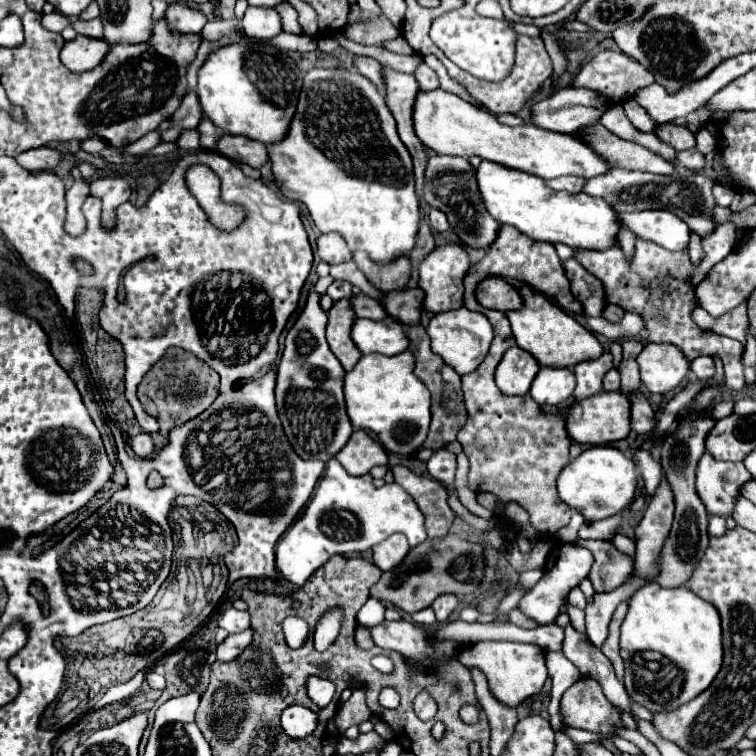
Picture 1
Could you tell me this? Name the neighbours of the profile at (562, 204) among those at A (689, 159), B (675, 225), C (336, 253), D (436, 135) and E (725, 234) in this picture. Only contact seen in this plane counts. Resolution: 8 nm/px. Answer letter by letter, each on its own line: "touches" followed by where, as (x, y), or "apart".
A: apart
B: touches (619, 219)
C: apart
D: touches (514, 168)
E: touches (596, 250)

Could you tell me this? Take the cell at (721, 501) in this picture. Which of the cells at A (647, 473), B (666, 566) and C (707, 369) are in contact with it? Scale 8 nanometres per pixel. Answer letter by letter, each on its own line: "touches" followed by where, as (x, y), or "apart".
A: apart
B: touches (695, 486)
C: apart

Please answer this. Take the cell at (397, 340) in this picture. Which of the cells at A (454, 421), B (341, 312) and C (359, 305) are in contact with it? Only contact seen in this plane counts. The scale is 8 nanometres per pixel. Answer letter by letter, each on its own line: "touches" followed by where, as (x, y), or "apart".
A: touches (406, 336)
B: touches (352, 339)
C: touches (371, 318)

